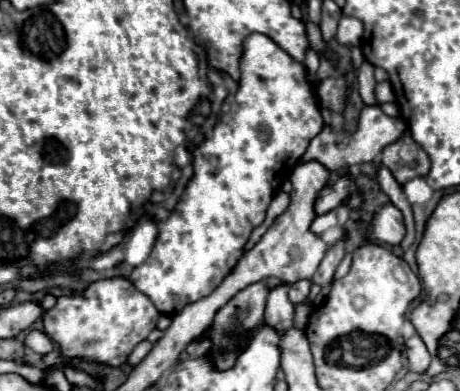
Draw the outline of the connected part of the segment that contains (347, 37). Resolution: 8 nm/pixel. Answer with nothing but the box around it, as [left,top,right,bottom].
[335,17,363,47]

